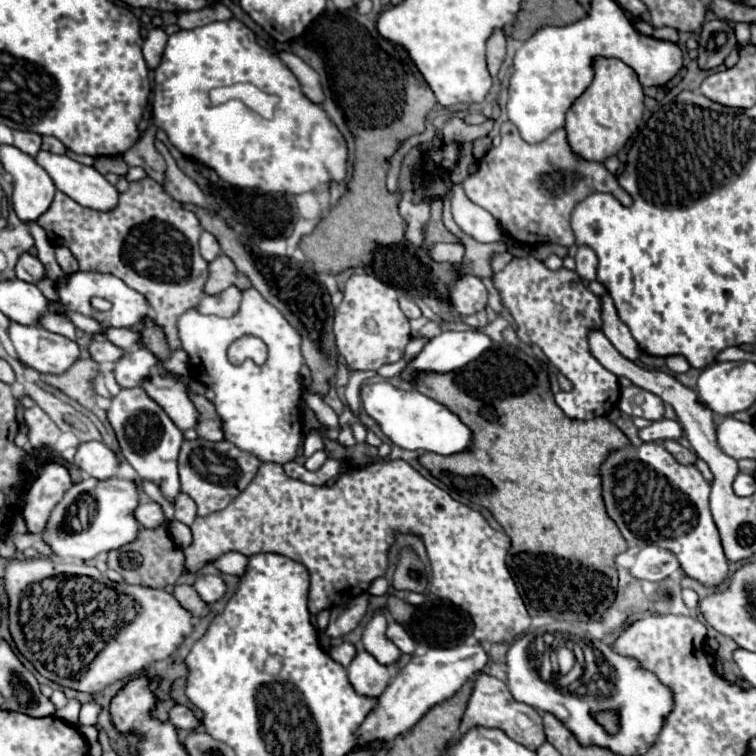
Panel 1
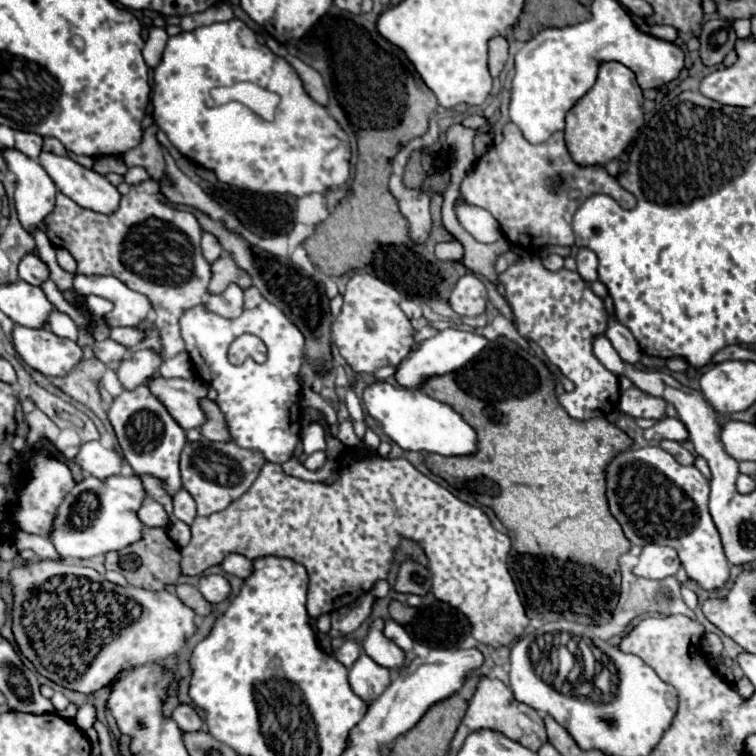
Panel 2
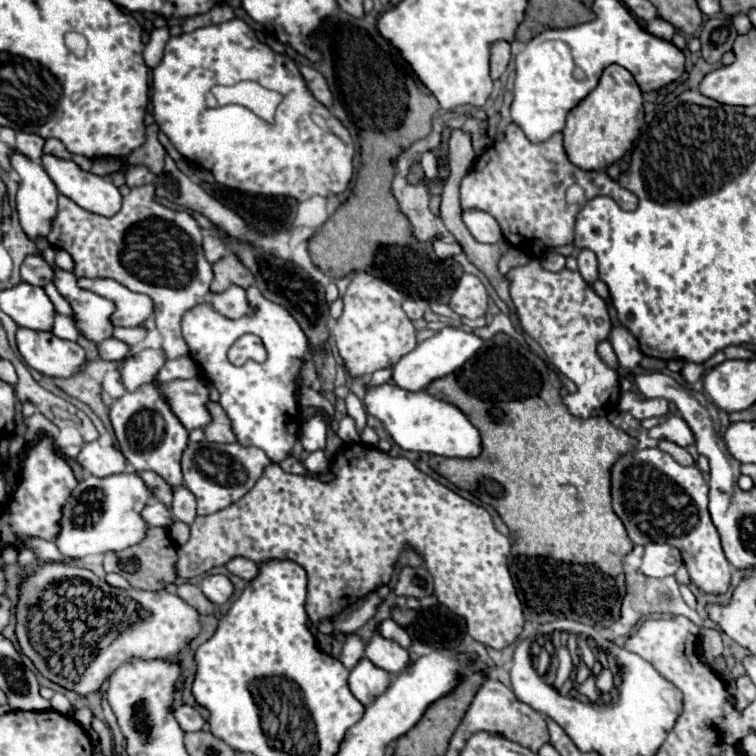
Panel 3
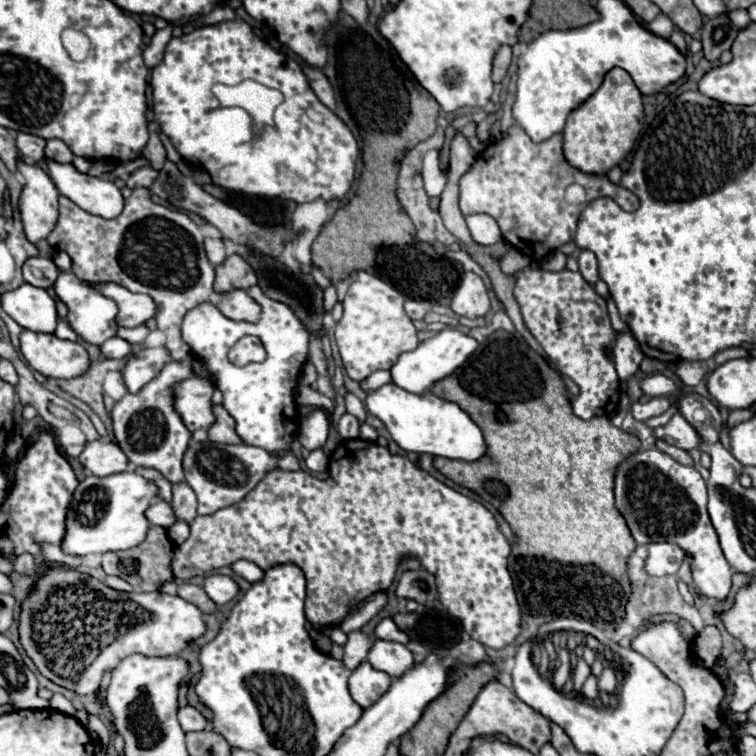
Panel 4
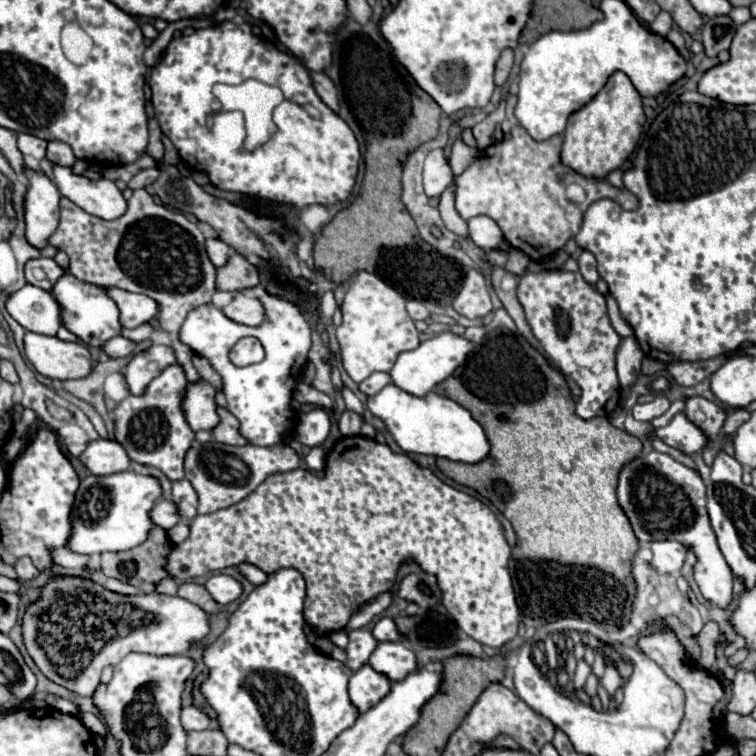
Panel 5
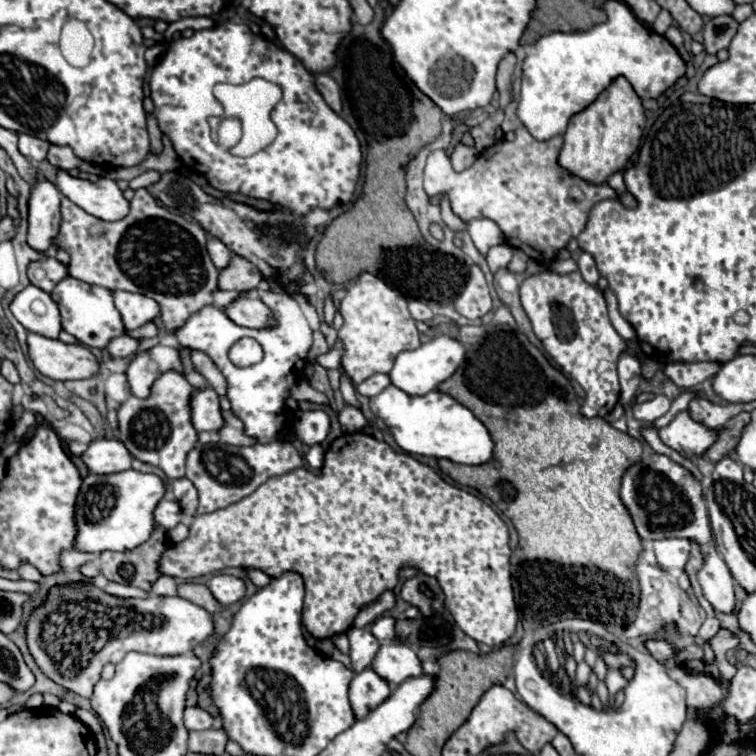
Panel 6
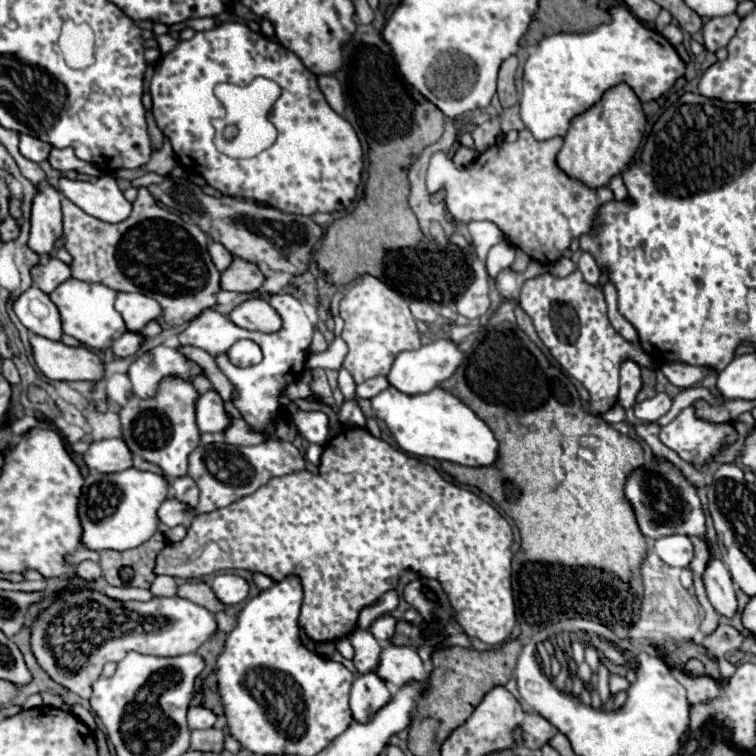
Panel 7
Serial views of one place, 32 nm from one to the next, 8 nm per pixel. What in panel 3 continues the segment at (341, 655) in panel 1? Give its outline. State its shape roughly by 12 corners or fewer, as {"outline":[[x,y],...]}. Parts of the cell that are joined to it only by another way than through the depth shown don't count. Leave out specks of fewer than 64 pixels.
{"outline":[[348,634],[340,662],[352,670],[366,654],[366,640]]}

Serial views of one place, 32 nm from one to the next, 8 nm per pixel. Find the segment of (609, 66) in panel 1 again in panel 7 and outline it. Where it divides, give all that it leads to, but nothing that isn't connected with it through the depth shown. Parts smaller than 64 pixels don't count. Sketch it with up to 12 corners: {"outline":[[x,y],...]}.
{"outline":[[626,84],[572,120],[556,162],[604,188],[646,118]]}

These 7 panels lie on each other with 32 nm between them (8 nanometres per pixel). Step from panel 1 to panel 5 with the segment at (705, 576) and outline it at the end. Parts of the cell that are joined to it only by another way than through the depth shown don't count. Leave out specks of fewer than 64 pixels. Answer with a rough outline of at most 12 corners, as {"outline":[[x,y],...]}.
{"outline":[[652,450],[622,468],[618,500],[640,544],[672,538],[698,556],[702,596],[730,606],[706,488]]}

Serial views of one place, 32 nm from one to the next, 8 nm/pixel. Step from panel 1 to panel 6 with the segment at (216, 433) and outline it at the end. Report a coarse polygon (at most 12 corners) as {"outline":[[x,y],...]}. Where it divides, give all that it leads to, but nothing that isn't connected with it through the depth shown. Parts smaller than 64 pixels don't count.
{"outline":[[224,412],[220,430],[224,444],[252,446],[258,440],[244,432],[244,424],[232,412]]}

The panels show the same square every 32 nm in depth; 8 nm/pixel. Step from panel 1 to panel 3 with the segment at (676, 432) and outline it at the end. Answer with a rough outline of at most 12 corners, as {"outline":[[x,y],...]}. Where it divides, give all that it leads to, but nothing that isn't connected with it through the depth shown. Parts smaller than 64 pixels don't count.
{"outline":[[678,414],[650,430],[682,446],[696,444],[690,426]]}

